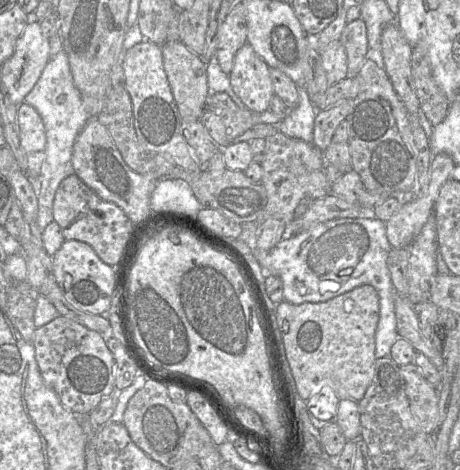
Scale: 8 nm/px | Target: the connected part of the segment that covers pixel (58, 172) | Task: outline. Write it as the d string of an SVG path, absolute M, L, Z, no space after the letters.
M64 50L51 56L38 81L25 96L24 102L36 109L46 130L45 158L37 180L37 225L43 230L54 220L53 202L61 181L74 173L73 146L80 131L90 119L81 95L74 85L69 60Z

